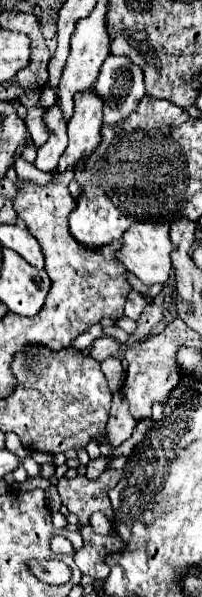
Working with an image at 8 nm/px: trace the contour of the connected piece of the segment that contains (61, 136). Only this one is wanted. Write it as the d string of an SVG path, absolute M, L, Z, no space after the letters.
M55 105L49 107L45 115L45 123L51 131L51 137L43 147L39 147L37 159L33 165L45 173L53 173L57 169L59 157L65 153L65 147L67 147L67 123L63 123L61 113L59 109L55 109Z

